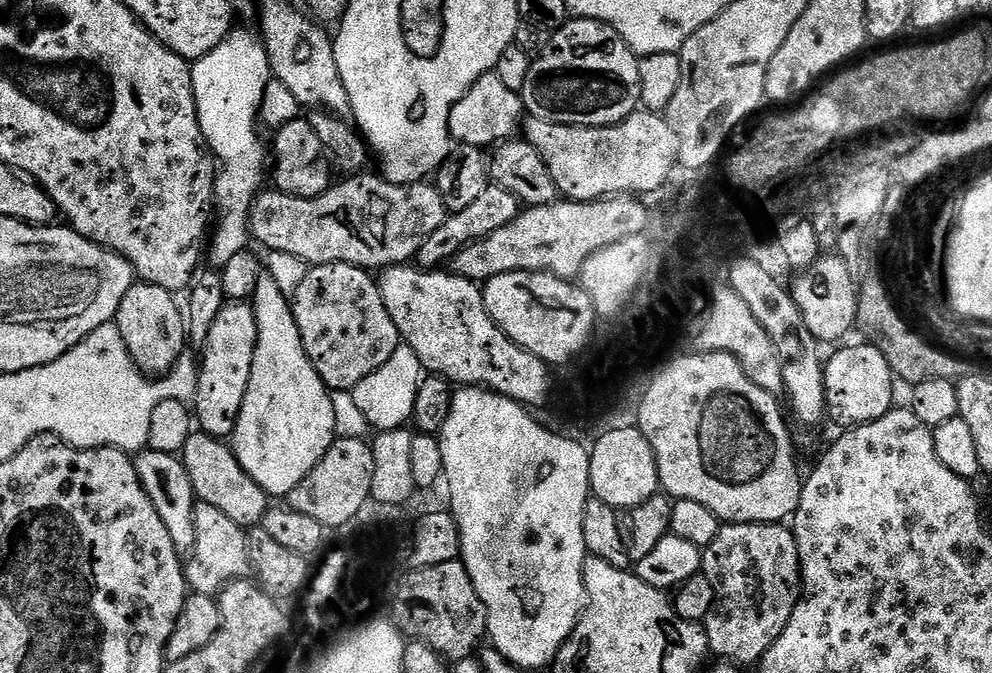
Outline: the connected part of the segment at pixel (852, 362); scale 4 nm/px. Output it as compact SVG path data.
M871 342L856 344L853 348L837 347L832 357L827 357L824 364L824 385L826 386L826 406L828 407L827 419L837 424L837 429L847 430L856 428L859 424L869 424L886 413L891 412L894 407L892 401L892 380L894 373L888 364L888 359L882 354L882 350Z

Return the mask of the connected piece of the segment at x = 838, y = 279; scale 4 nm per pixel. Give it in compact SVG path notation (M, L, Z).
M824 254L812 264L811 268L801 271L797 280L790 284L790 291L798 310L802 310L802 318L814 334L814 338L825 345L835 345L851 328L857 327L858 314L857 277L852 277L848 269L849 261L840 254Z

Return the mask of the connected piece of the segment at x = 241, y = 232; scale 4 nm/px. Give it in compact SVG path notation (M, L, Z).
M233 31L210 54L192 64L192 85L198 110L198 122L208 141L212 155L218 161L213 196L216 219L206 260L213 269L224 268L237 253L247 251L251 243L249 214L252 204L266 180L264 148L256 133L262 106L262 94L272 79L272 67L263 39L255 31Z

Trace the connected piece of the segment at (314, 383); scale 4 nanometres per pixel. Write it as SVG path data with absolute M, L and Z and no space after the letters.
M271 274L261 275L250 301L258 322L258 346L254 350L254 366L250 370L250 386L246 386L246 398L238 414L236 429L230 437L230 447L238 458L242 470L266 490L269 497L287 498L294 486L318 466L318 462L331 450L337 439L334 422L332 392L322 382L318 370L314 370L312 359L304 349L304 338L298 316L292 313L293 301L282 290Z

